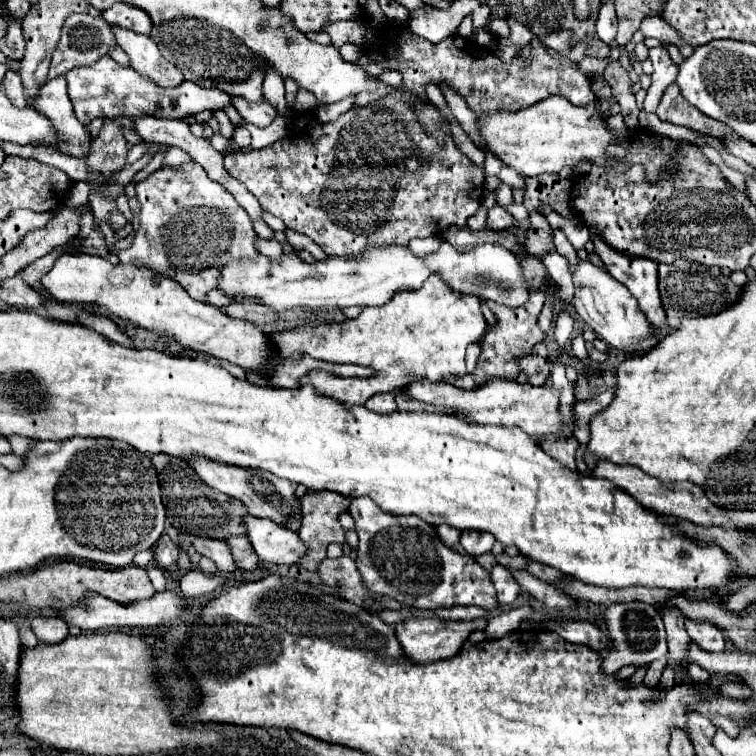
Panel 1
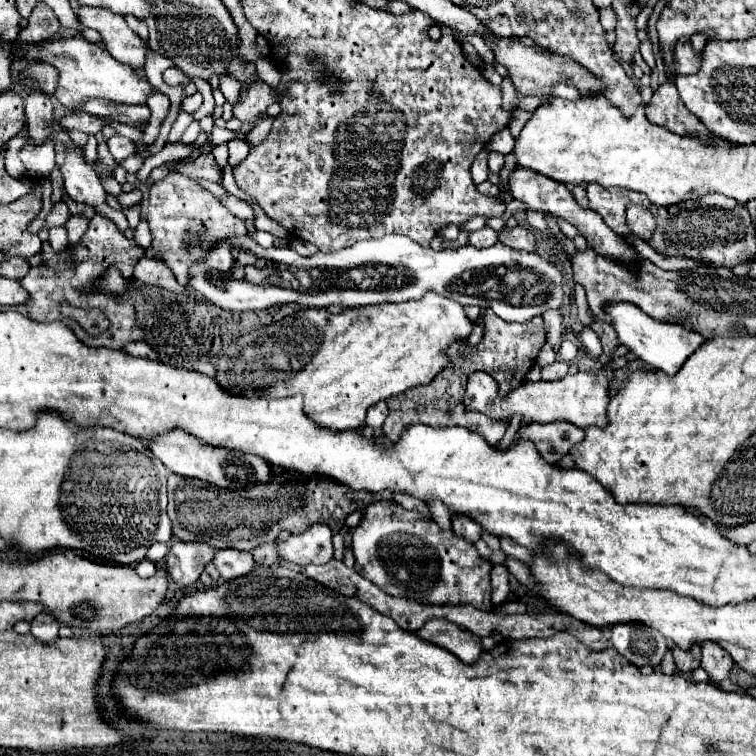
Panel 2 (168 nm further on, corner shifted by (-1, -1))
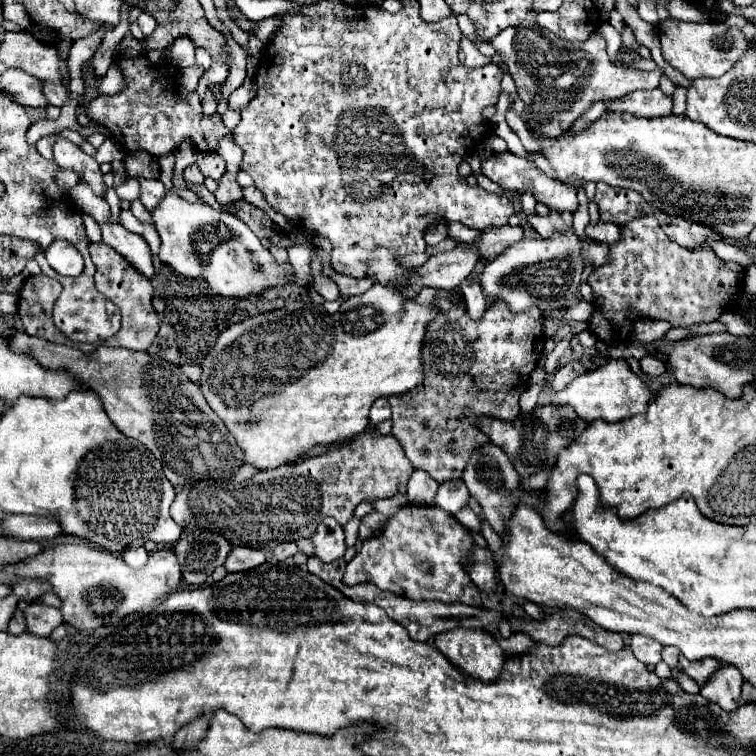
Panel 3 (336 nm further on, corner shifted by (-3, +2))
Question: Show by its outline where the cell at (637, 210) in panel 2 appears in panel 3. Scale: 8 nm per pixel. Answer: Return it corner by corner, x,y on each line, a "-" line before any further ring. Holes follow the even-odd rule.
641,215
641,217
629,221
627,225
621,227
621,239
609,247
607,263
601,265
601,267
597,267
597,269
589,275
589,279
587,279
589,285
591,285
591,289
593,289
593,307
595,307
595,311
593,311
591,319
589,319
589,331
591,331
599,341
603,341
607,347
611,347
611,345
617,347
617,345
627,345
627,339
633,335
633,323
639,321
639,319
653,319
653,321
655,321
655,319
663,319
663,321
669,321
671,327
691,327
691,325
697,325
697,323
711,323
711,321
717,321
719,315
725,313
725,311
731,307
731,297
737,297
737,291
743,287
743,271
745,271
745,267
739,265
739,263
721,261
721,259
713,253
713,249
711,249
707,243
703,243
703,245
699,245
699,247
695,247
695,249
687,249
687,247
677,245
675,241
671,241
671,239
661,231
661,227
659,227
657,219
653,219
653,215

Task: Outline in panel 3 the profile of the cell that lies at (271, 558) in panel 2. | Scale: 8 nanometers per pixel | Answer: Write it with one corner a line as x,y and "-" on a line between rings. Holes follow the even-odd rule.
279,543
279,545
273,549
273,553
275,553
275,557
277,557
279,561
285,561
285,559
293,557
297,551
299,551
299,549
297,549
295,543

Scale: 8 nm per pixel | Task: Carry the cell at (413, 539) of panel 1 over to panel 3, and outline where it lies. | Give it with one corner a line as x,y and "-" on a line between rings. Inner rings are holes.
405,505
389,519
381,535
363,541
361,551
347,563
343,583
357,585
369,581
381,591
413,601
443,601
481,607
481,593
461,565
461,559
471,547
471,535
447,511
441,511
439,507

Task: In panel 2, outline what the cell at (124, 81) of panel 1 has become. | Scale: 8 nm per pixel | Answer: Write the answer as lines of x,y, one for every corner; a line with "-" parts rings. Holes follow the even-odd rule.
83,36
55,40
43,46
25,46
23,58
51,62
59,68
59,86
55,90
55,98
69,110
77,110
79,104
91,98
103,98
121,104
147,104
147,98
155,92
145,76
139,76
131,66
117,62
111,58
111,54
107,54
107,50
101,50
97,44
87,42

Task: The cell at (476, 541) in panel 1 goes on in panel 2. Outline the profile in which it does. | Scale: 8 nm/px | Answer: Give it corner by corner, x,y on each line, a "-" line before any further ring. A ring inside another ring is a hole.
453,516
453,532
461,538
465,538
467,542
475,544
477,540
481,540
481,528
477,522
471,522
471,518
455,518

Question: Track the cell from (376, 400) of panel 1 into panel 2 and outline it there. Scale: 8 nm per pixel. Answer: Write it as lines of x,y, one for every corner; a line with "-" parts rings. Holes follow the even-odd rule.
377,402
367,410
367,426
371,426
375,432
381,430
383,422
387,418
387,402

